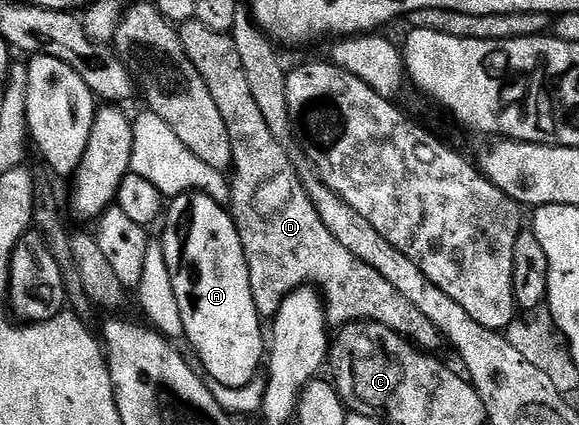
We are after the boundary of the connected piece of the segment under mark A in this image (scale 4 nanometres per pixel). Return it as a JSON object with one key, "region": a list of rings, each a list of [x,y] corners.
{"region":[[[183,193],[180,197],[174,197],[168,202],[167,213],[169,217],[164,222],[165,234],[159,238],[161,250],[165,252],[167,259],[167,267],[171,271],[171,287],[175,287],[175,300],[179,303],[179,315],[183,315],[183,337],[189,340],[191,348],[197,352],[197,357],[201,360],[200,368],[207,374],[210,382],[222,385],[228,389],[238,389],[247,383],[251,383],[253,377],[258,376],[260,367],[263,365],[263,358],[267,353],[267,337],[261,334],[261,324],[263,318],[261,312],[255,307],[255,299],[251,295],[251,279],[249,278],[249,260],[245,257],[243,251],[243,243],[239,239],[239,231],[237,230],[237,222],[233,219],[233,214],[222,202],[211,199],[206,193]]]}

